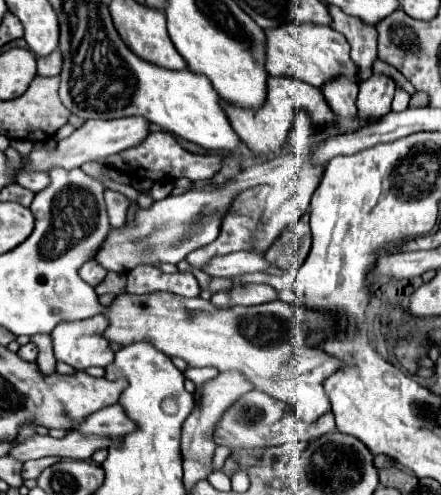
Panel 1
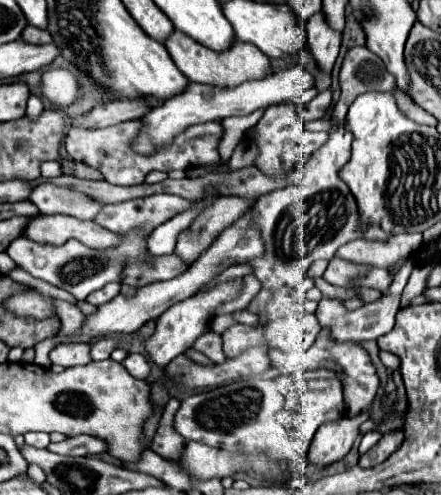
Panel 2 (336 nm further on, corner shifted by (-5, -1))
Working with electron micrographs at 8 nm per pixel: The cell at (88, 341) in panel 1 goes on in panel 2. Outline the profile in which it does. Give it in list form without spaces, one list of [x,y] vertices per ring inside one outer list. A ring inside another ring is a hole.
[[[98,339],[98,341],[94,341],[94,345],[92,345],[92,359],[94,361],[104,361],[104,359],[108,359],[110,357],[110,353],[116,349],[116,339]]]

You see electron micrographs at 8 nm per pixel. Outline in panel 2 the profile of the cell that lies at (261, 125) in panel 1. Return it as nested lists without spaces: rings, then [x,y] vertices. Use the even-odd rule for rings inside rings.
[[[174,29],[166,41],[164,41],[166,51],[170,53],[172,61],[178,65],[178,69],[196,83],[208,83],[208,85],[224,85],[224,87],[234,87],[236,83],[250,81],[250,79],[262,79],[270,75],[270,59],[258,51],[252,43],[242,43],[238,39],[232,41],[232,45],[226,51],[212,51],[204,47],[202,43],[194,41],[192,37],[186,37],[182,31]]]

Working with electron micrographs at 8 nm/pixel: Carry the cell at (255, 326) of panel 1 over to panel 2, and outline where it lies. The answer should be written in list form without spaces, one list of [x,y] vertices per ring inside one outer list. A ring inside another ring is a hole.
[[[356,415],[356,417],[346,417],[342,421],[322,425],[314,435],[310,447],[310,457],[308,457],[310,465],[328,467],[332,463],[342,461],[352,449],[354,439],[358,437],[358,425],[366,419],[368,415]]]

